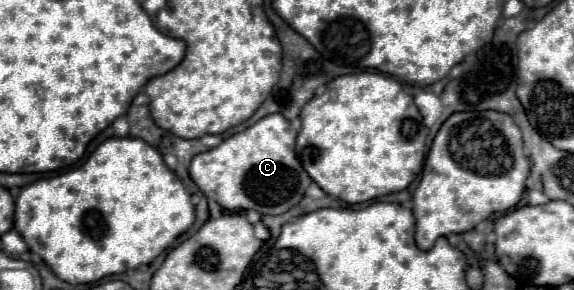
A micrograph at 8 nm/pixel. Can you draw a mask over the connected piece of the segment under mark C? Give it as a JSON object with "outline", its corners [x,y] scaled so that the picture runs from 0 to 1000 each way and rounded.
{"outline":[[[488,397],[456,403],[422,459],[390,479],[380,507],[348,528],[331,562],[331,610],[345,652],[380,693],[394,728],[443,721],[456,741],[491,741],[523,700],[530,659],[544,631],[509,514],[516,452]]]}

